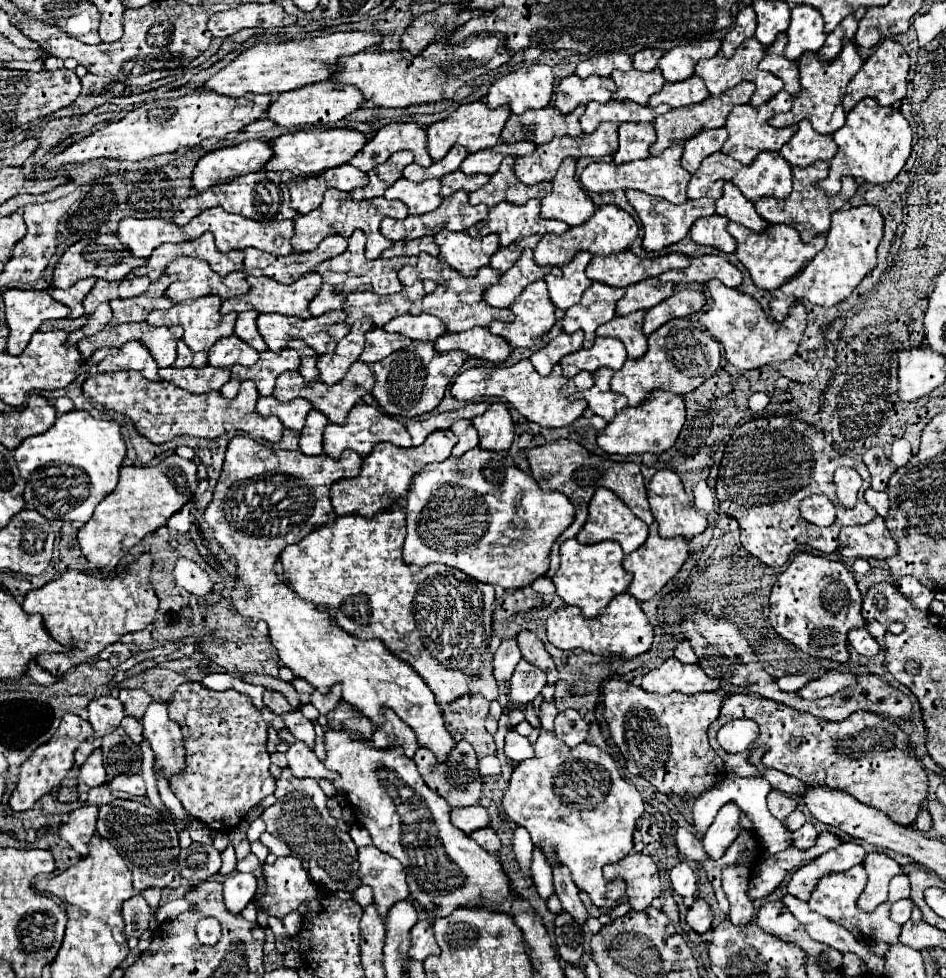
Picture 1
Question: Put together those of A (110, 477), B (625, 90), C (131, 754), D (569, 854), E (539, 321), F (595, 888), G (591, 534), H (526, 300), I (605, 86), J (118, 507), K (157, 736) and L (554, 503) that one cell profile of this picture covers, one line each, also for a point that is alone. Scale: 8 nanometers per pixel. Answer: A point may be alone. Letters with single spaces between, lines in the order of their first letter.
A
B
C
D F
E H
G
I
J
K
L

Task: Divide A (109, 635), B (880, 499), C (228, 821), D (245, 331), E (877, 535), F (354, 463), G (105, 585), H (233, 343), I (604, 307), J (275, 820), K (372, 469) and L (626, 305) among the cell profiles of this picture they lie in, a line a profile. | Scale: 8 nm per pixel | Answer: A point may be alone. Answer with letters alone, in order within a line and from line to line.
A G
B
C
D
E
F
H
I
J
K
L

